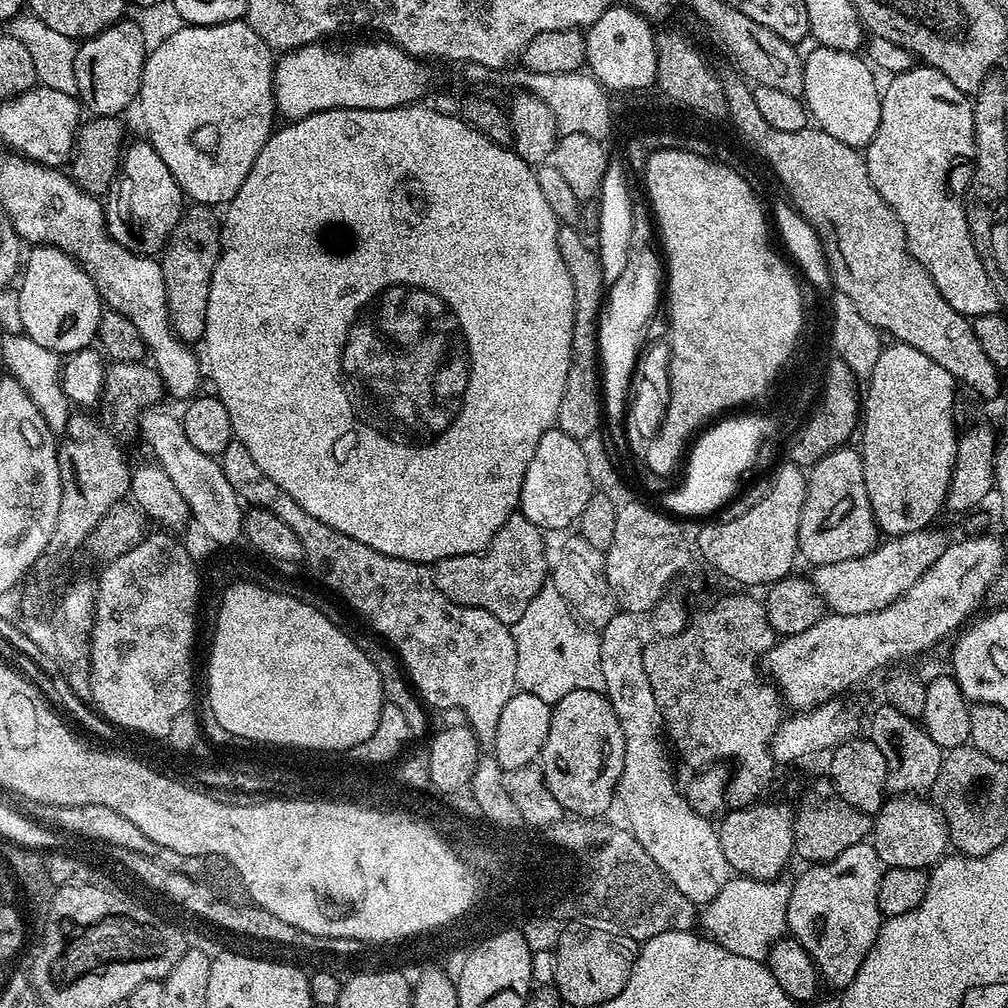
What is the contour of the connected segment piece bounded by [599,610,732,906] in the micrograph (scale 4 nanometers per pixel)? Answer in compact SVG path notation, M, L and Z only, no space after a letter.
M617 611L599 633L601 664L606 683L605 696L618 715L619 726L622 728L626 742L626 758L623 760L623 772L617 784L618 800L624 806L629 831L634 834L638 842L642 843L642 848L650 854L650 858L657 862L676 889L697 906L703 906L711 902L718 891L722 890L722 886L731 877L732 871L722 851L717 827L707 817L698 815L693 810L685 793L676 784L674 768L668 754L670 750L665 738L663 718L657 708L654 692L646 675L644 638L640 634L636 620L637 617L633 613Z

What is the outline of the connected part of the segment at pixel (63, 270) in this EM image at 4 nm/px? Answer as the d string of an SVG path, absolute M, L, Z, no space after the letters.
M41 244L31 251L23 261L16 292L23 333L46 346L46 350L61 354L81 352L97 339L100 331L102 301L98 290L78 261L62 250Z

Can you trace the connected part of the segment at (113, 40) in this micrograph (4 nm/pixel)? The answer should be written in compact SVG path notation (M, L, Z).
M135 19L119 20L112 27L99 32L97 36L87 37L76 49L74 78L77 79L76 96L92 116L120 116L128 107L137 103L142 82L144 61L148 59L149 49L142 42L142 30L138 30Z

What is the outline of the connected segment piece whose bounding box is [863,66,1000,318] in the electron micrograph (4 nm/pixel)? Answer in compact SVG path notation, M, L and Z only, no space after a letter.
M914 66L905 72L895 73L889 80L892 81L886 86L883 85L882 88L878 130L874 134L874 138L869 142L866 151L863 153L866 170L870 174L870 182L874 182L874 190L878 190L878 194L882 194L882 198L892 207L894 214L898 214L898 222L902 222L902 230L906 234L906 242L908 243L910 254L914 254L914 258L926 269L930 274L930 278L934 278L934 286L938 286L942 298L946 298L946 302L950 302L950 306L954 306L954 310L958 310L962 315L969 318L990 316L999 313L1000 300L996 297L994 286L990 282L990 278L984 269L984 262L977 254L974 242L970 238L966 214L964 213L964 197L962 193L967 185L970 175L970 165L976 153L974 150L972 101L962 90L958 90L958 86L954 86L954 82L950 82L950 78L946 78L946 74L942 74L936 68Z

